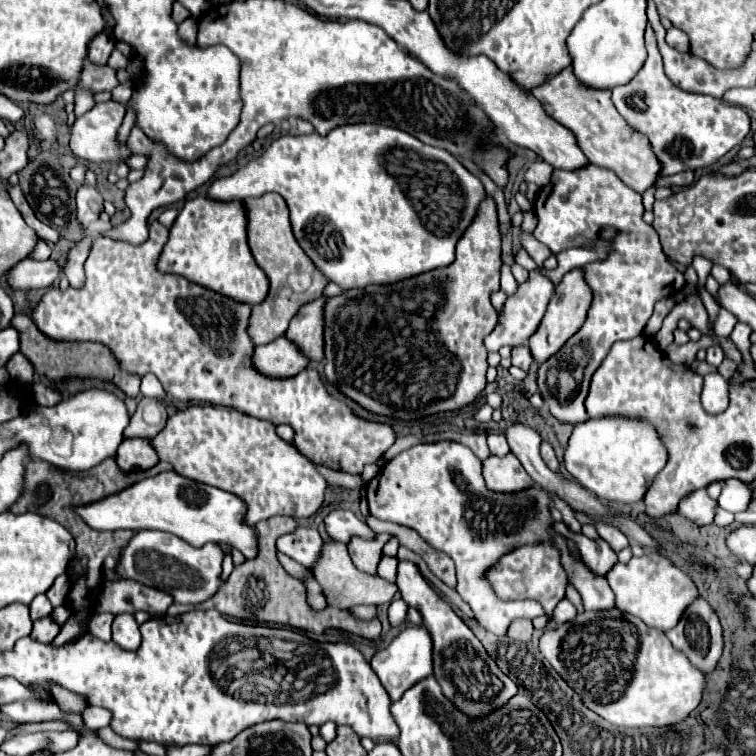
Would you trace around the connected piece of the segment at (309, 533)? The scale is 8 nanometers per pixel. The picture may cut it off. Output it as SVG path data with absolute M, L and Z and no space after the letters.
M298 526L295 531L281 536L278 540L278 550L306 568L314 566L320 548L322 548L322 538L318 530L310 526Z

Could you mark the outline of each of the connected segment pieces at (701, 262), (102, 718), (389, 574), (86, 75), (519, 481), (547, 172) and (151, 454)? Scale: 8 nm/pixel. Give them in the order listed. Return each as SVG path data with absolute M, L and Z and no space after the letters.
M694 256L692 266L694 266L694 270L698 272L698 282L700 282L700 286L704 286L706 276L708 276L710 270L712 270L712 262L706 260L706 258L702 258L702 256Z
M88 706L88 708L82 712L82 720L84 720L84 726L86 726L88 730L98 730L98 728L110 724L110 712L108 712L106 708Z
M382 556L380 564L378 564L378 576L382 576L388 582L394 582L396 566L398 566L398 558L396 556Z
M86 62L82 76L80 76L80 84L84 90L92 90L92 92L104 92L104 90L112 90L118 86L118 78L116 72L110 66L92 66L92 62Z
M510 452L506 456L488 456L484 460L484 480L490 490L522 490L532 486L532 478L520 464L520 460Z
M538 160L538 162L530 164L530 168L526 170L526 174L524 174L524 182L534 182L534 184L538 184L538 186L546 186L546 184L550 182L552 170L554 170L554 168L550 168L548 162Z
M126 438L118 448L116 460L122 470L152 468L158 464L158 452L148 438Z

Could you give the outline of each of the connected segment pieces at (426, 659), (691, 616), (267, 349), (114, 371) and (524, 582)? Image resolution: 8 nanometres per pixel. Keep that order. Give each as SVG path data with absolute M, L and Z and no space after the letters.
M424 626L406 628L398 638L392 640L392 644L386 650L378 652L372 658L370 666L378 674L378 680L386 688L390 700L392 702L400 700L404 690L414 686L414 682L432 674L432 636L430 636L430 632Z
M696 598L682 614L680 622L666 632L678 650L684 650L692 664L710 674L722 654L722 626L712 606Z
M280 336L266 346L256 346L252 362L256 362L264 374L286 378L304 370L310 364L310 358L292 340Z
M16 314L12 318L12 326L20 330L20 352L28 356L28 360L34 364L36 372L40 376L46 376L48 380L62 380L68 376L82 376L82 378L104 378L112 382L134 382L140 380L136 374L126 374L120 370L116 356L106 350L104 344L98 342L64 342L64 340L50 340L48 336L36 328L34 320L26 314Z
M548 542L532 544L532 546L520 546L508 552L500 562L488 572L488 580L492 582L492 588L496 590L498 598L504 600L536 600L544 606L546 616L552 614L556 604L564 598L566 590L566 574L560 566L560 554L554 546L548 546Z

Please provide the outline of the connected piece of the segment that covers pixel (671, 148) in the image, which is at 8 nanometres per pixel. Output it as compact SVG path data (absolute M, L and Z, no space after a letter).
M650 26L646 30L646 48L648 58L644 68L628 84L612 88L612 102L616 110L632 130L644 134L650 140L652 152L660 162L662 176L696 170L718 162L750 132L748 114L738 106L724 104L718 98L684 92L678 86L672 86L664 74L662 56Z

